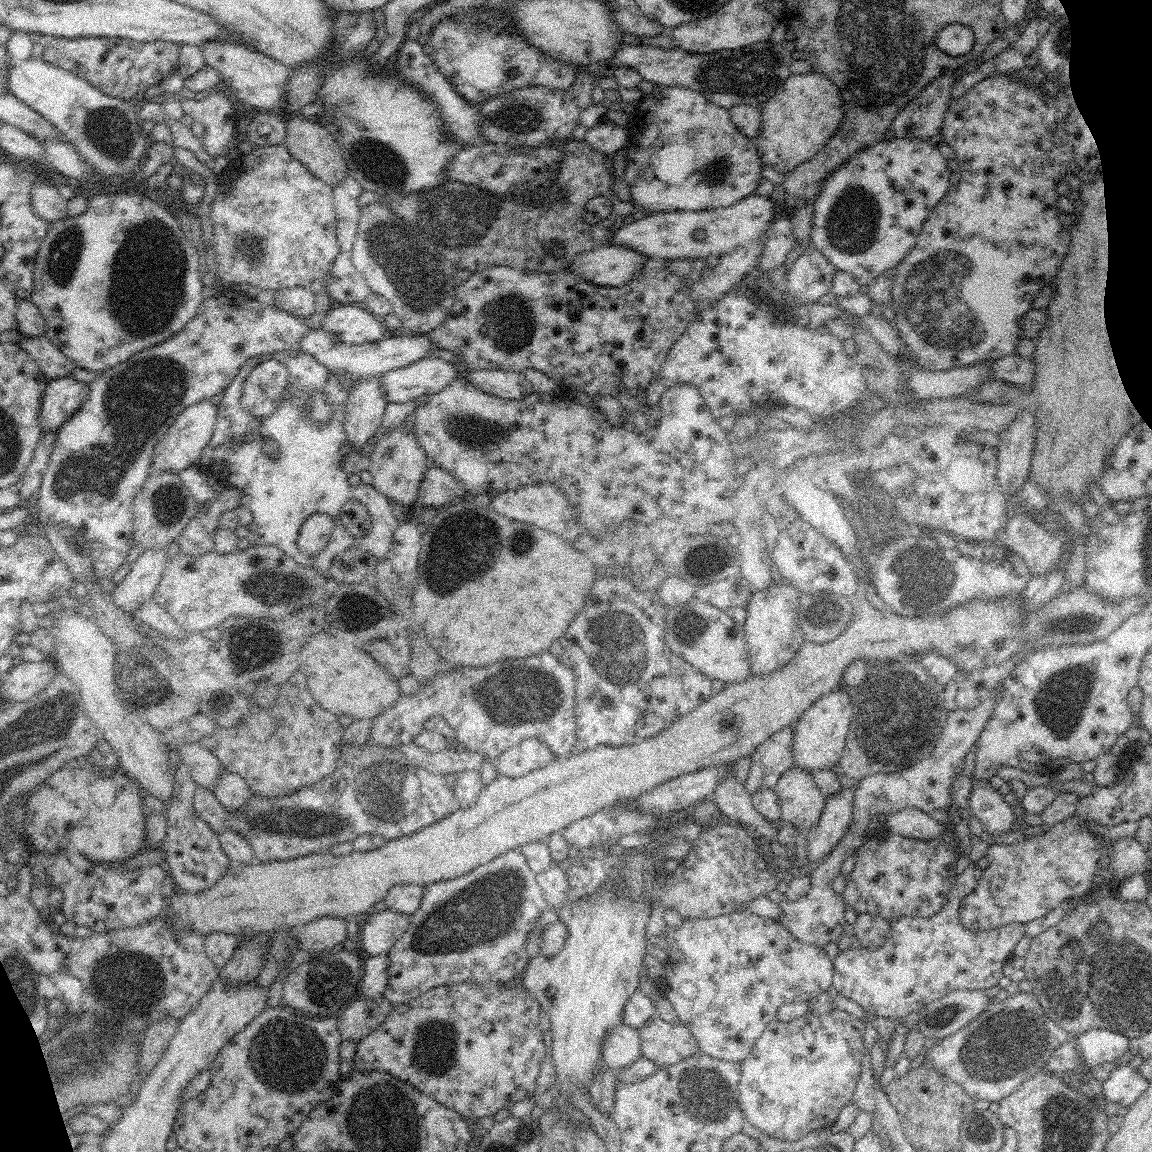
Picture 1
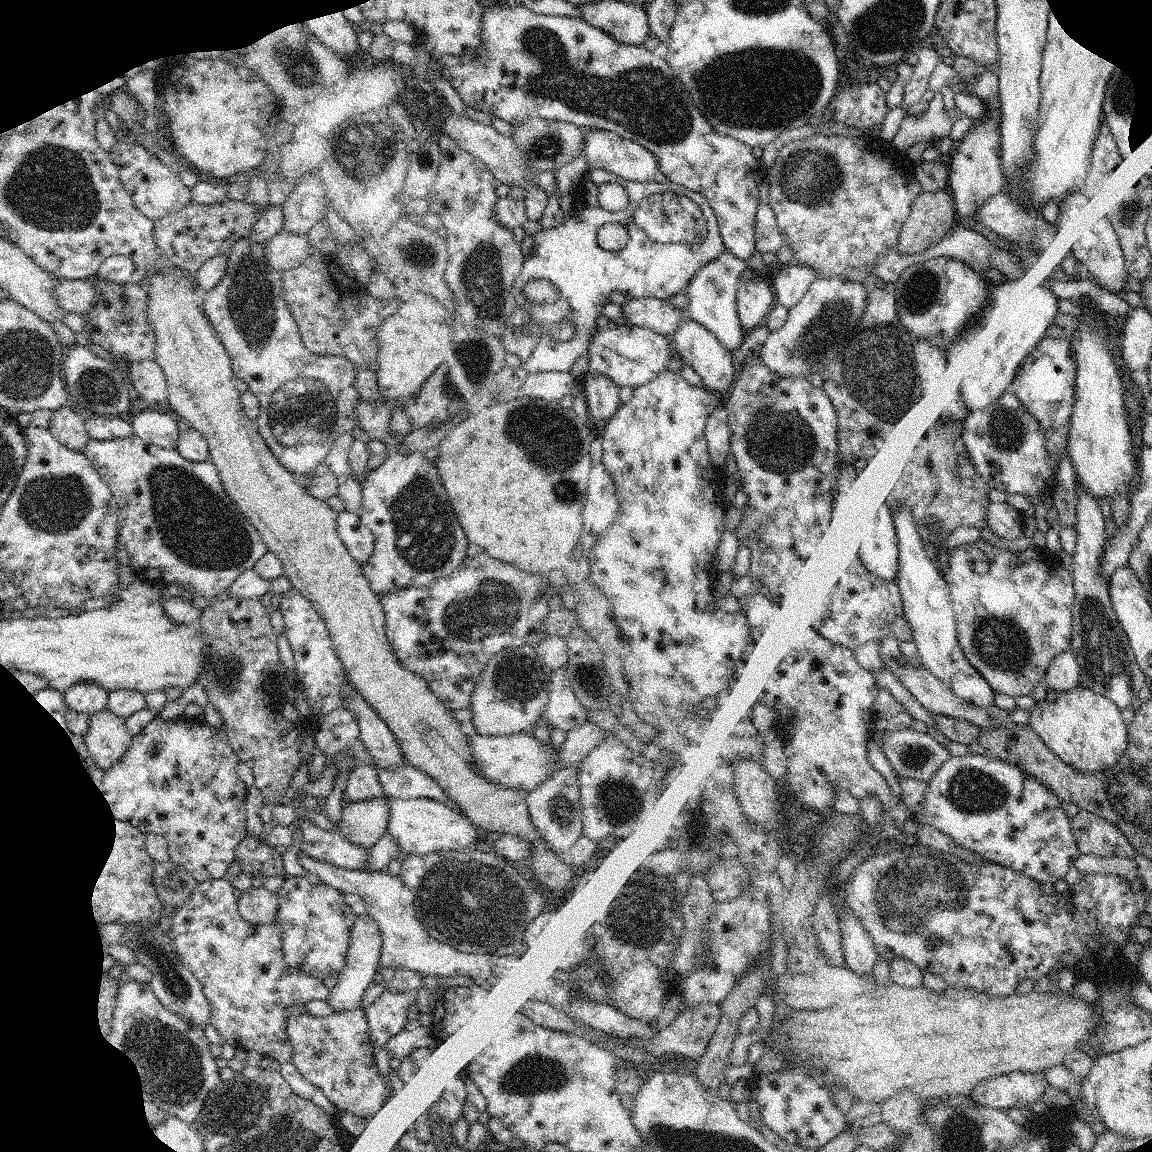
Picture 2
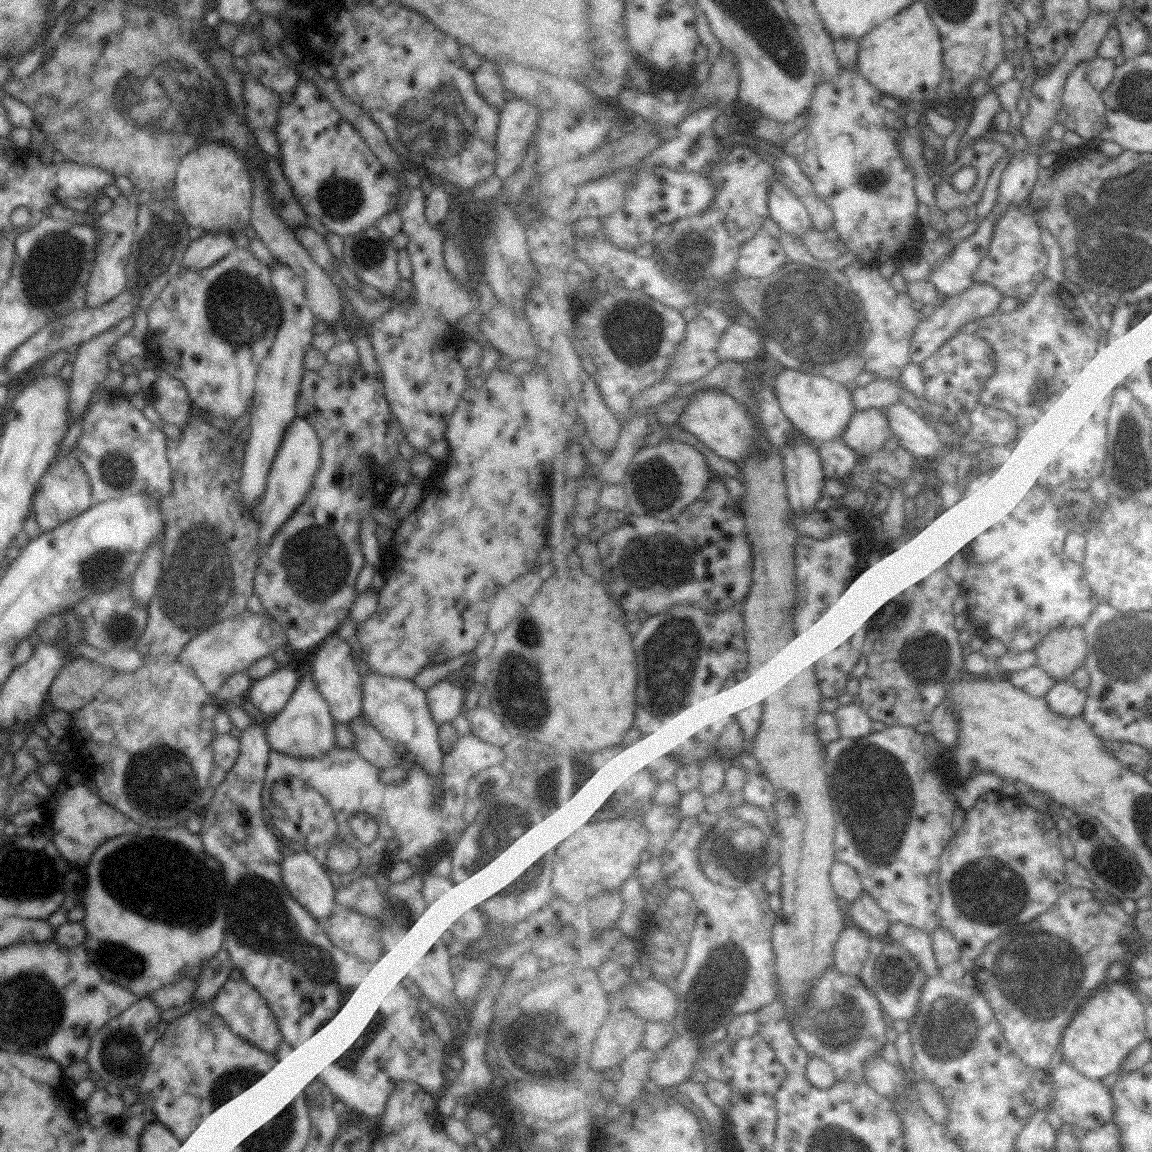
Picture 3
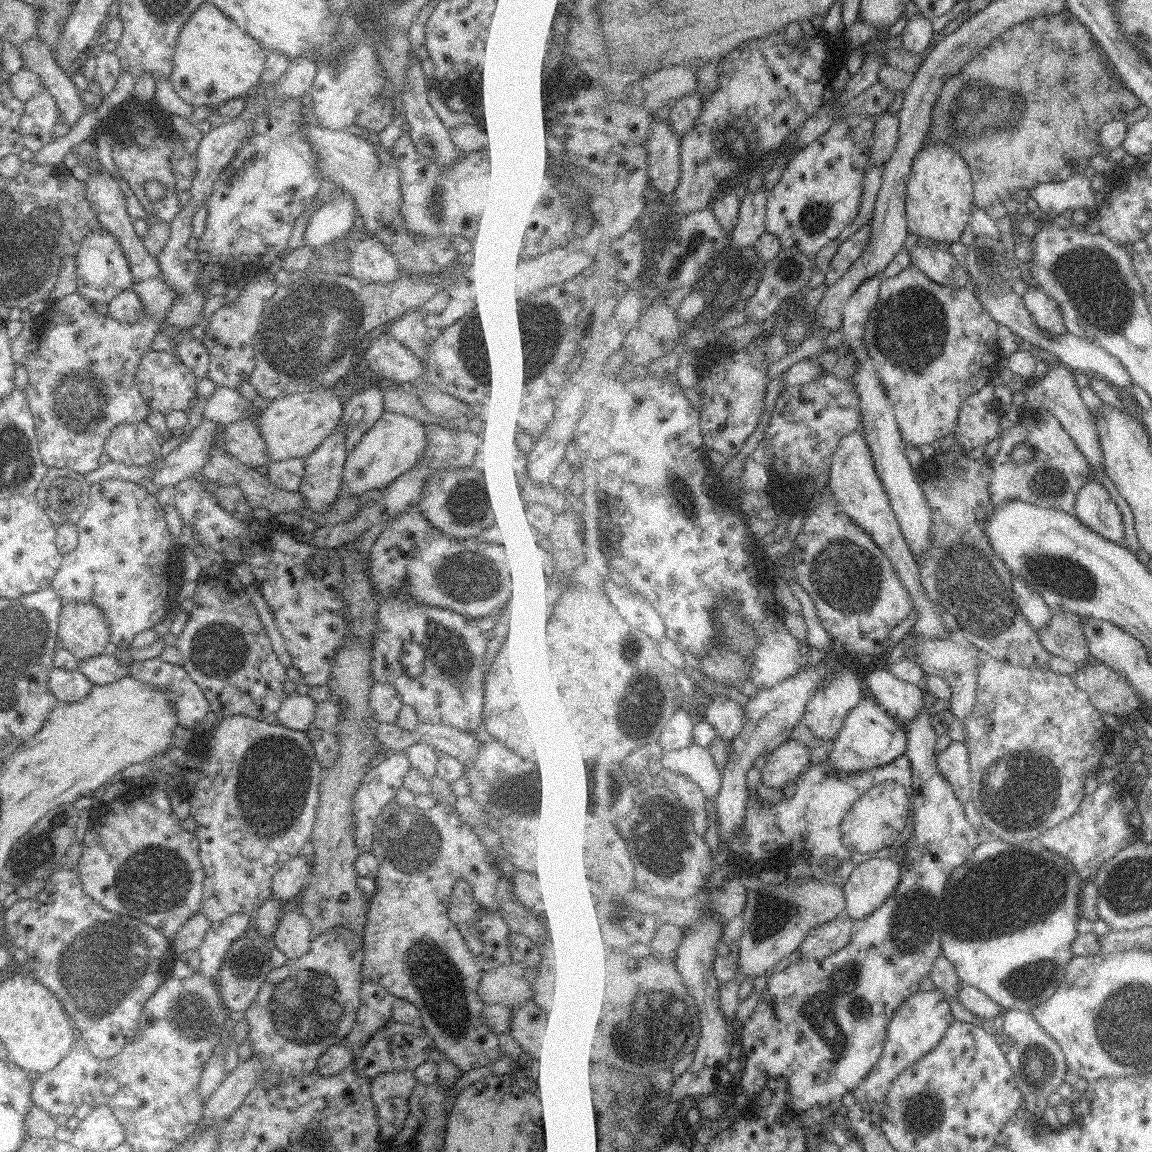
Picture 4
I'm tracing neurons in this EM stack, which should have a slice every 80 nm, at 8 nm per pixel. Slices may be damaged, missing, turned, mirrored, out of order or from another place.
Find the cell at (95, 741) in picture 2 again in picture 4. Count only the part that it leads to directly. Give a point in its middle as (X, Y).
(82, 632)

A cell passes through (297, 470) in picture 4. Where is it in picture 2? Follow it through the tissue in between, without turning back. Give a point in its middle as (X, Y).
(362, 784)

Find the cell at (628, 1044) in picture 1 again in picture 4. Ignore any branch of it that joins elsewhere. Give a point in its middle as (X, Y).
(70, 687)

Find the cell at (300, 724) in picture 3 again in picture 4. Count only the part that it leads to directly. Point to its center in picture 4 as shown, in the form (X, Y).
(870, 738)

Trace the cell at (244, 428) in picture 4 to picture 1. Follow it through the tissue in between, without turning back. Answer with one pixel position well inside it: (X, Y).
(802, 802)

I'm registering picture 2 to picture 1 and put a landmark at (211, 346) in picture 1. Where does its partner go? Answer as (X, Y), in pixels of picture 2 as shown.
(708, 158)

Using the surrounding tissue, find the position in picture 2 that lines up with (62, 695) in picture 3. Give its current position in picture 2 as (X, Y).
(938, 203)

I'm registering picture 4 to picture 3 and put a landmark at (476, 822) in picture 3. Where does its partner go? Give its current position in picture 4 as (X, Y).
(693, 829)

